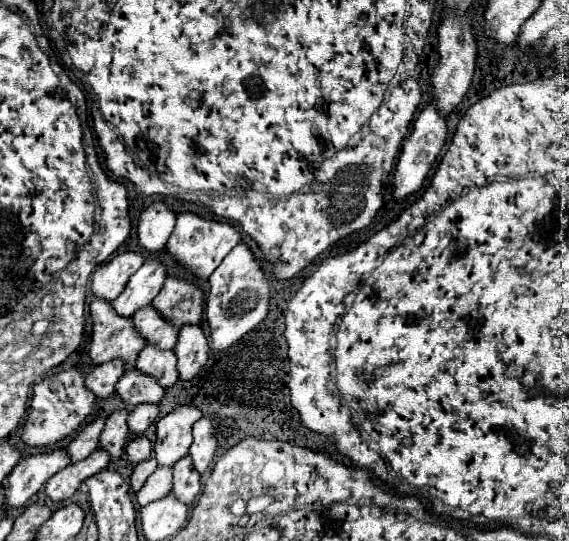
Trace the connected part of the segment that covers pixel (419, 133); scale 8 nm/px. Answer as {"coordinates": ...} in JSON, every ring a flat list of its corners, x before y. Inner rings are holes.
{"coordinates":[[430,102,418,116,412,134,406,138,398,164,396,164,396,172,394,172,394,198,404,198,416,190,422,188,424,178,432,166,432,162,436,160,436,156,440,154,440,150,444,148,446,142,446,134,448,134,448,126,446,126,446,116,440,114,440,108,436,102]]}

